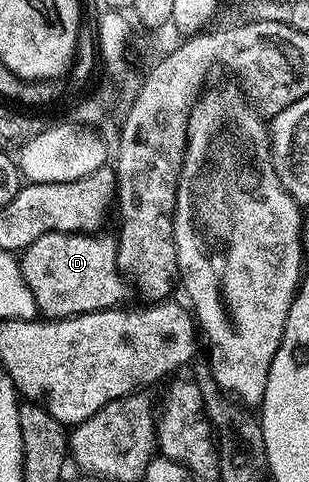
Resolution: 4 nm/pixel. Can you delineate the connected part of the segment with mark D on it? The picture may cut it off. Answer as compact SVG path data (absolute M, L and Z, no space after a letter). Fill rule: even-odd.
M51 232L50 234L42 234L42 238L34 241L29 248L23 249L22 255L19 257L20 272L26 278L26 282L30 286L30 290L36 299L36 306L39 315L44 318L51 318L53 320L65 320L67 316L81 316L87 312L101 312L107 308L115 308L125 303L124 295L127 294L128 288L124 285L126 281L125 273L116 262L117 256L117 237L111 236L98 236L102 234L85 234L83 232Z

